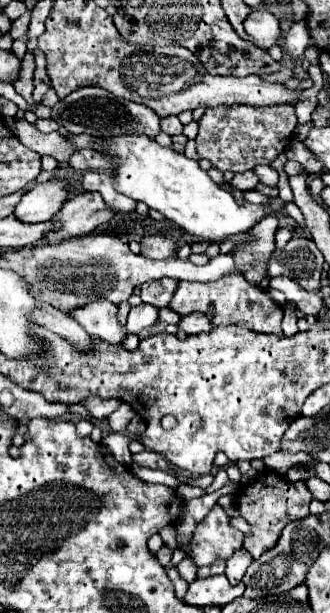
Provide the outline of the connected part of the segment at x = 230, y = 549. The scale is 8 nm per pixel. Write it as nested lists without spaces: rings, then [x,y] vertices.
[[[218,503],[196,525],[186,555],[198,565],[212,565],[216,559],[228,559],[244,543],[244,533],[234,529],[232,519]]]

